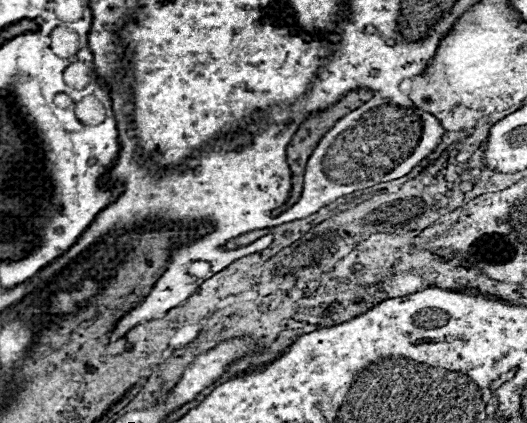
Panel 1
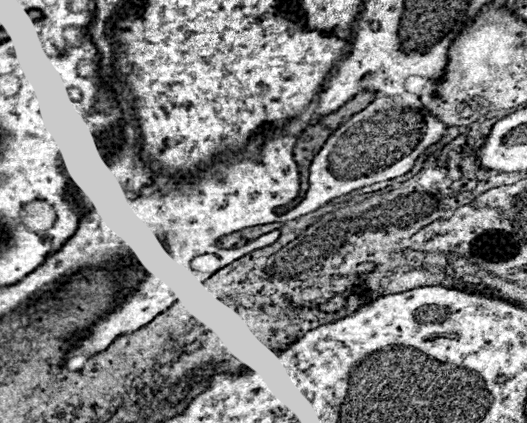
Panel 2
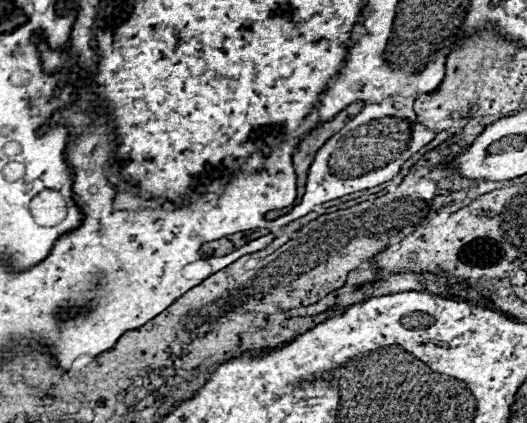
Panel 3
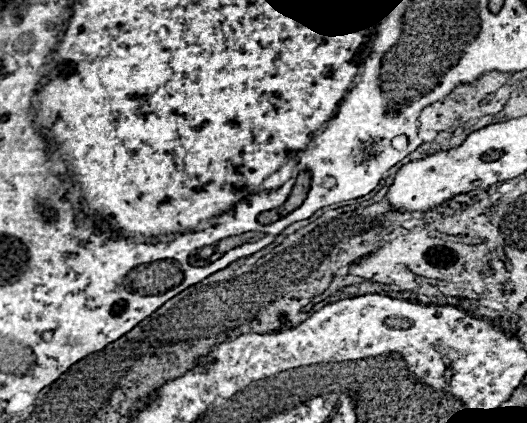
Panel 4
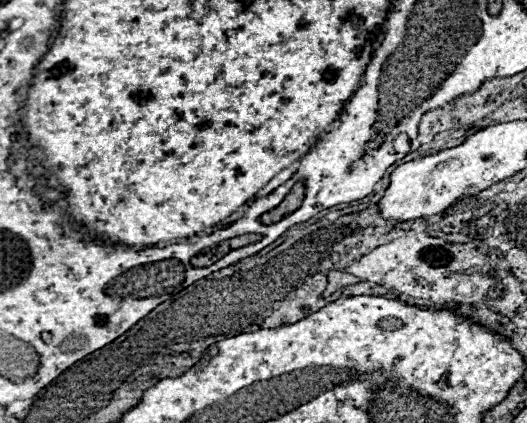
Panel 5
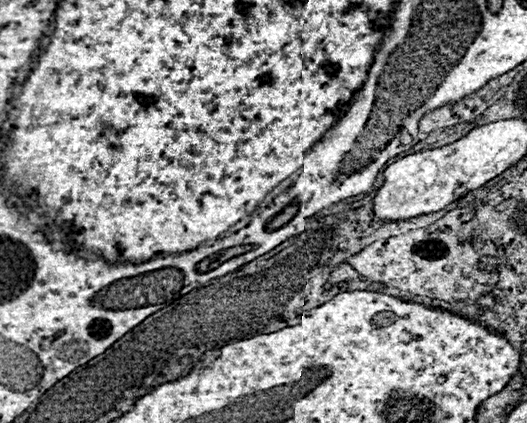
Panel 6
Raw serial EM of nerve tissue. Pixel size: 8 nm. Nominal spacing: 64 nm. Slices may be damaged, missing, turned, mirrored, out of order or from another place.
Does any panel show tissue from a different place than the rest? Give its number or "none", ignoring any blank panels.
none

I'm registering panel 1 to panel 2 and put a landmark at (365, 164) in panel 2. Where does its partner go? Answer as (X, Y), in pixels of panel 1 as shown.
(361, 167)

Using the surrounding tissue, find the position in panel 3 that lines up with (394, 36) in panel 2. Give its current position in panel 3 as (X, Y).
(386, 41)

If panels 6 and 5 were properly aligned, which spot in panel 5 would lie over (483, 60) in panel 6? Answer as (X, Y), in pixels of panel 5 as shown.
(483, 67)

